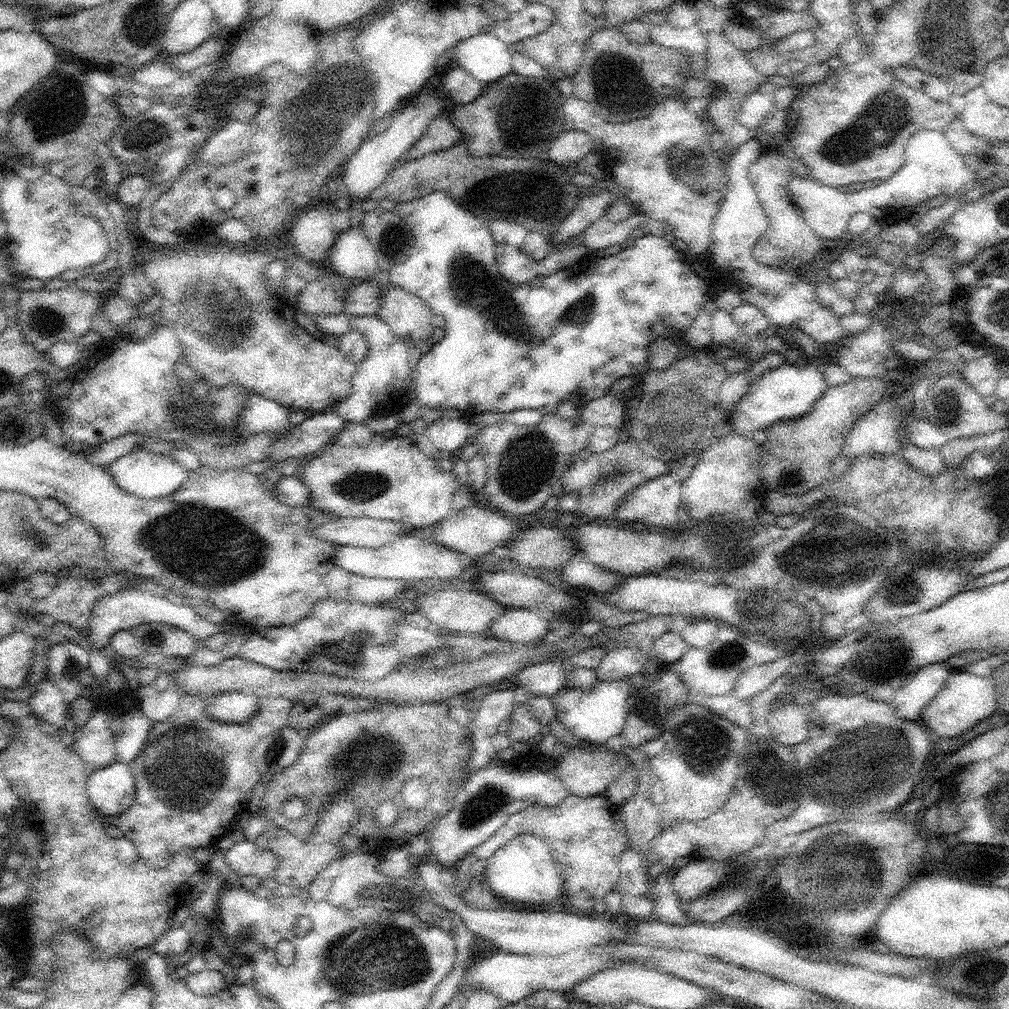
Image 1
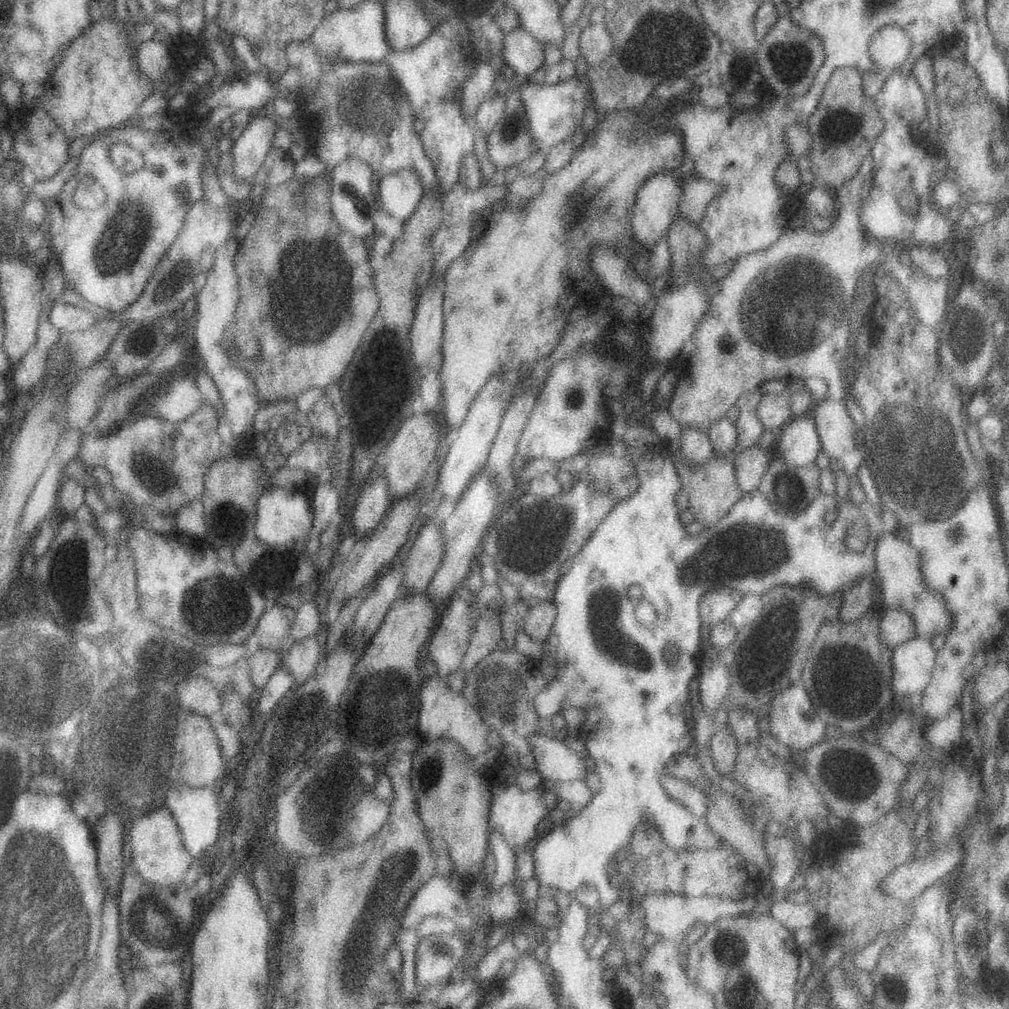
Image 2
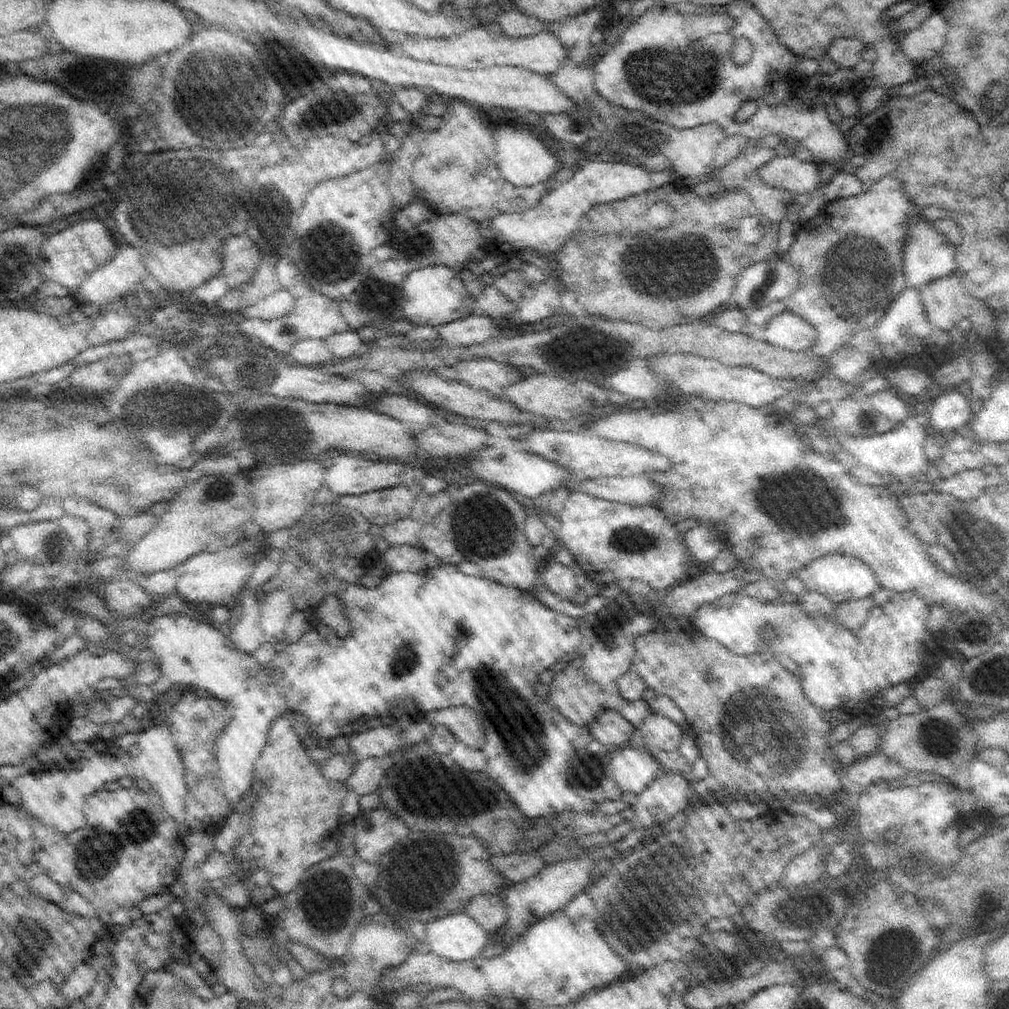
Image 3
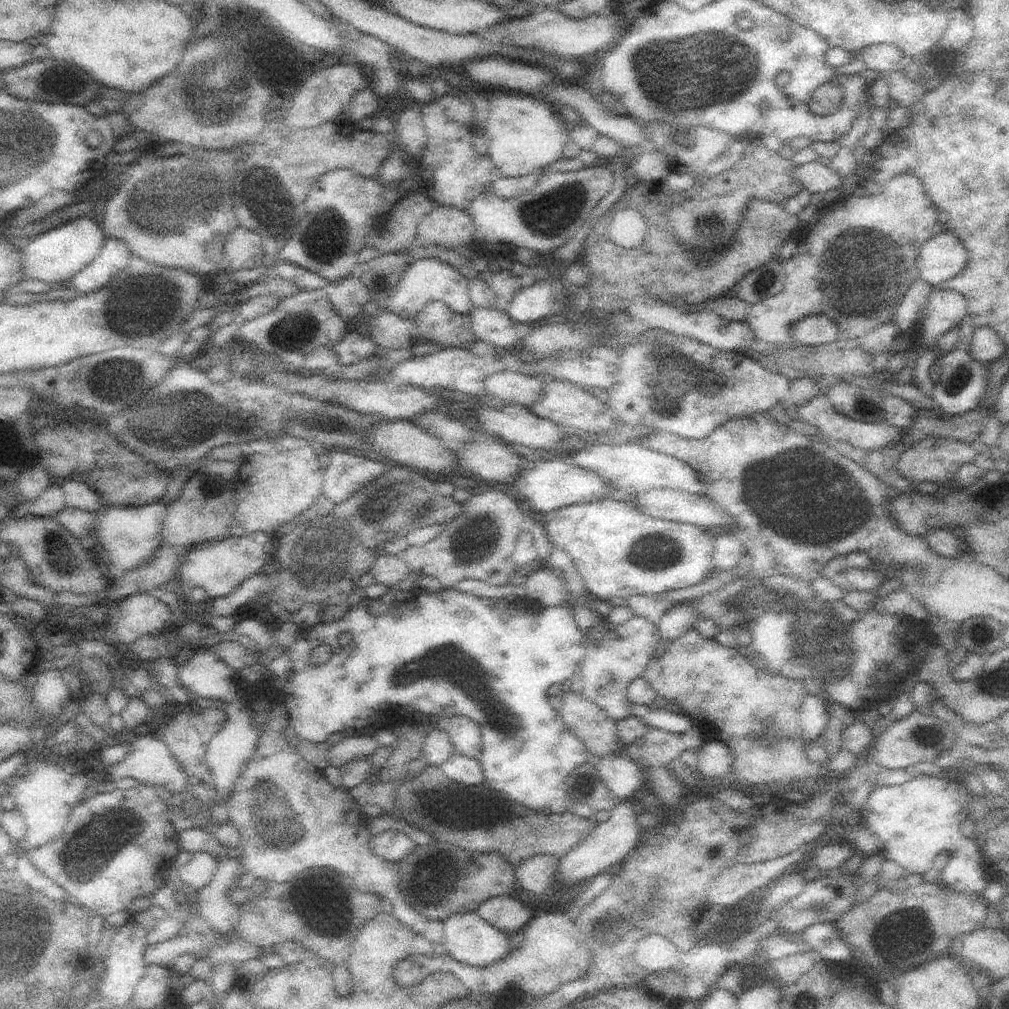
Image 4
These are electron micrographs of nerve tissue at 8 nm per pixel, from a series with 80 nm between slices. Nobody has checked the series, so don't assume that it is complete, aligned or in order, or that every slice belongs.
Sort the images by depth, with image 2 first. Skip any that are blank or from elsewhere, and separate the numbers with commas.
2, 3, 1, 4

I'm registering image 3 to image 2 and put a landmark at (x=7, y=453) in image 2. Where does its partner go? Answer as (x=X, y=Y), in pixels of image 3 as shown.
(x=432, y=25)

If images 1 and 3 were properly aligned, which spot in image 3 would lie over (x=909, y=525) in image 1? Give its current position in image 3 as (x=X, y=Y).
(x=97, y=439)

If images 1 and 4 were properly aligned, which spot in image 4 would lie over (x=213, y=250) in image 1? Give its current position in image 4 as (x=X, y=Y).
(x=763, y=790)

